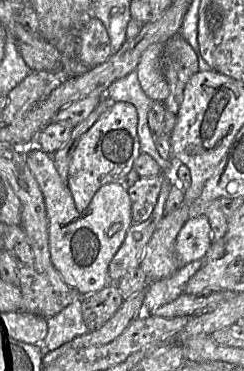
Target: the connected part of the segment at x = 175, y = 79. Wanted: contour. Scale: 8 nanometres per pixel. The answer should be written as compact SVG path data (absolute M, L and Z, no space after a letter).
M178 34L164 43L161 65L169 86L169 95L163 104L166 110L177 114L186 83L199 72L198 58L190 44Z

